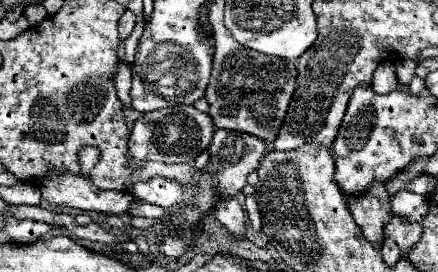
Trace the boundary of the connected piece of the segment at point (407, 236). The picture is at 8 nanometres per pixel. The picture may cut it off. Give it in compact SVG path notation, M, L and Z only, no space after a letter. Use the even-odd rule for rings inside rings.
M391 217L391 221L383 227L383 233L391 239L395 239L395 243L409 253L409 249L417 243L417 239L421 237L421 225L419 223L407 223L401 221L399 217Z

